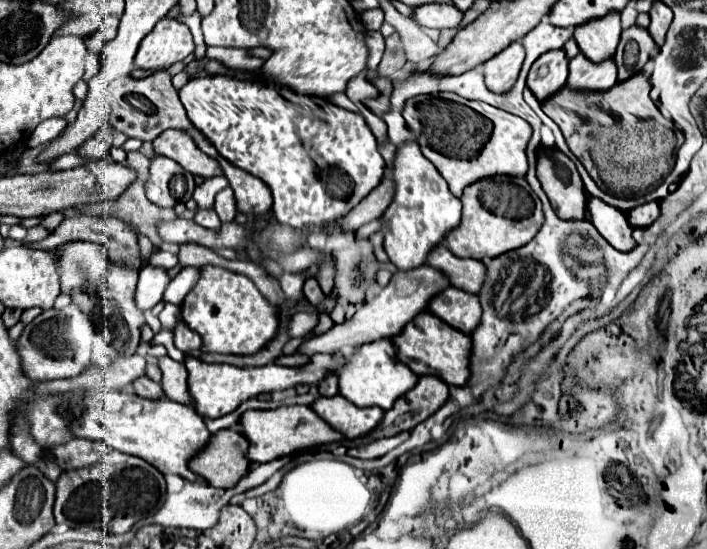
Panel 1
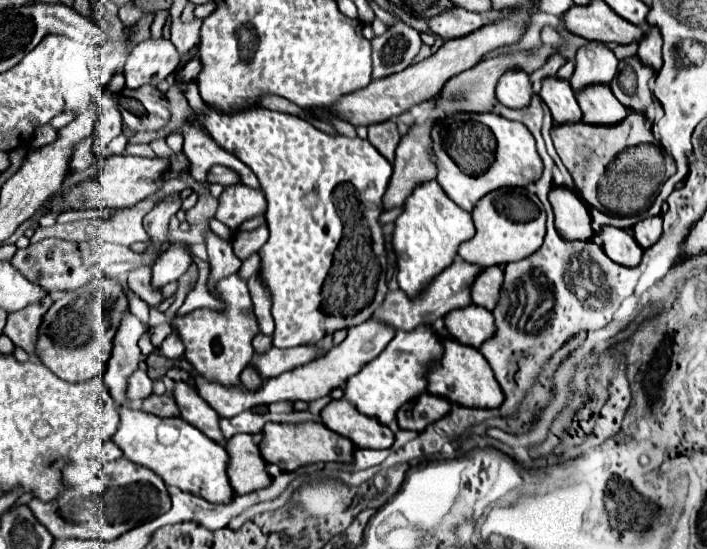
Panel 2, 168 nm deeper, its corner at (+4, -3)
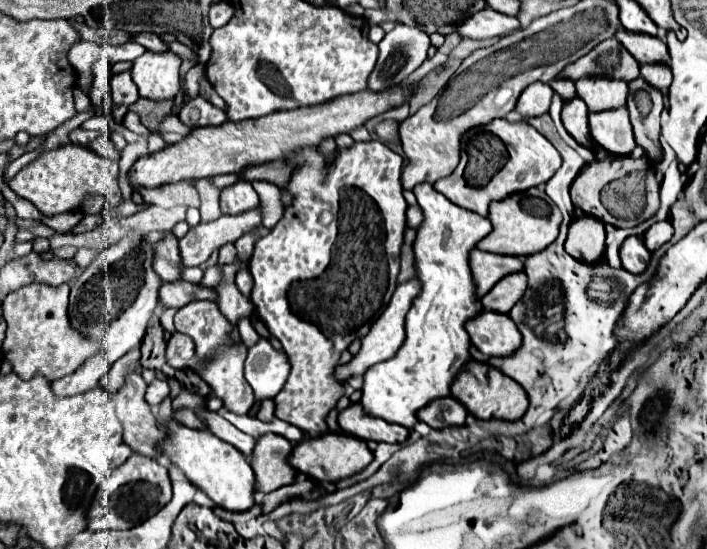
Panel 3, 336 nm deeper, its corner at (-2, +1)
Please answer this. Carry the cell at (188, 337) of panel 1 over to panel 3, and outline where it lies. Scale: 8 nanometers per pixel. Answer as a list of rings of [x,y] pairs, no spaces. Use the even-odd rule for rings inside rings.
[[[175,332],[167,342],[167,362],[173,368],[189,368],[195,362],[195,342],[189,336]]]

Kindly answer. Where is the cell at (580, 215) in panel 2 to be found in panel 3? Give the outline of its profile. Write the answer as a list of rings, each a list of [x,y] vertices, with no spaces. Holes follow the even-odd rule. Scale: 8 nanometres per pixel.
[[[591,216],[575,218],[575,222],[569,226],[565,250],[567,250],[567,254],[571,254],[577,260],[583,260],[587,264],[595,264],[595,260],[603,260],[603,254],[605,254],[603,222],[591,218]]]

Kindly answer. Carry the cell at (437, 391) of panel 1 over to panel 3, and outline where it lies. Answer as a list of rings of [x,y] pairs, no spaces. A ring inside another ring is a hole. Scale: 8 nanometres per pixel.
[[[451,396],[433,400],[429,406],[419,410],[419,420],[437,430],[449,428],[449,426],[463,426],[467,416],[469,412],[465,410],[465,406]]]

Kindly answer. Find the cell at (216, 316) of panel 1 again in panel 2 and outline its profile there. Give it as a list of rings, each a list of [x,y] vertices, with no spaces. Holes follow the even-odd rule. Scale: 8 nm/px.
[[[231,274],[219,280],[215,286],[215,296],[223,302],[223,310],[193,310],[181,318],[175,318],[175,326],[179,338],[185,344],[185,358],[193,364],[199,376],[221,382],[225,386],[237,386],[241,370],[255,354],[253,338],[259,334],[259,324],[253,312],[247,282],[239,274]]]

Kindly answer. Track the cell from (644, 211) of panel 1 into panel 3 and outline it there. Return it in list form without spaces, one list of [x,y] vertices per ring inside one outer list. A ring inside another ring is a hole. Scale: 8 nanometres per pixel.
[[[663,220],[663,222],[653,224],[653,226],[645,232],[643,240],[645,240],[645,246],[647,246],[651,252],[655,252],[655,250],[661,248],[665,242],[669,242],[671,236],[673,236],[673,226],[671,226],[667,220]]]

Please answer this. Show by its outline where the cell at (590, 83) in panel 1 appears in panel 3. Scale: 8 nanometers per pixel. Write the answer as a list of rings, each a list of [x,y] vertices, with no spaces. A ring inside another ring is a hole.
[[[627,108],[589,114],[589,128],[595,144],[611,154],[629,156],[635,148]]]

